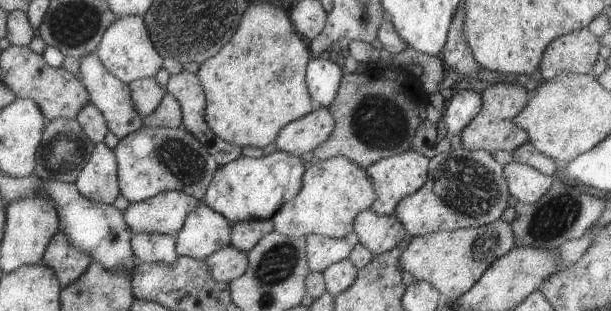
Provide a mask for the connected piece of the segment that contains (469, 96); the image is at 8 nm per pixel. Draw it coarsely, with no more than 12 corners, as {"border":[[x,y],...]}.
{"border":[[458,89],[443,110],[456,135],[481,107],[481,96]]}

